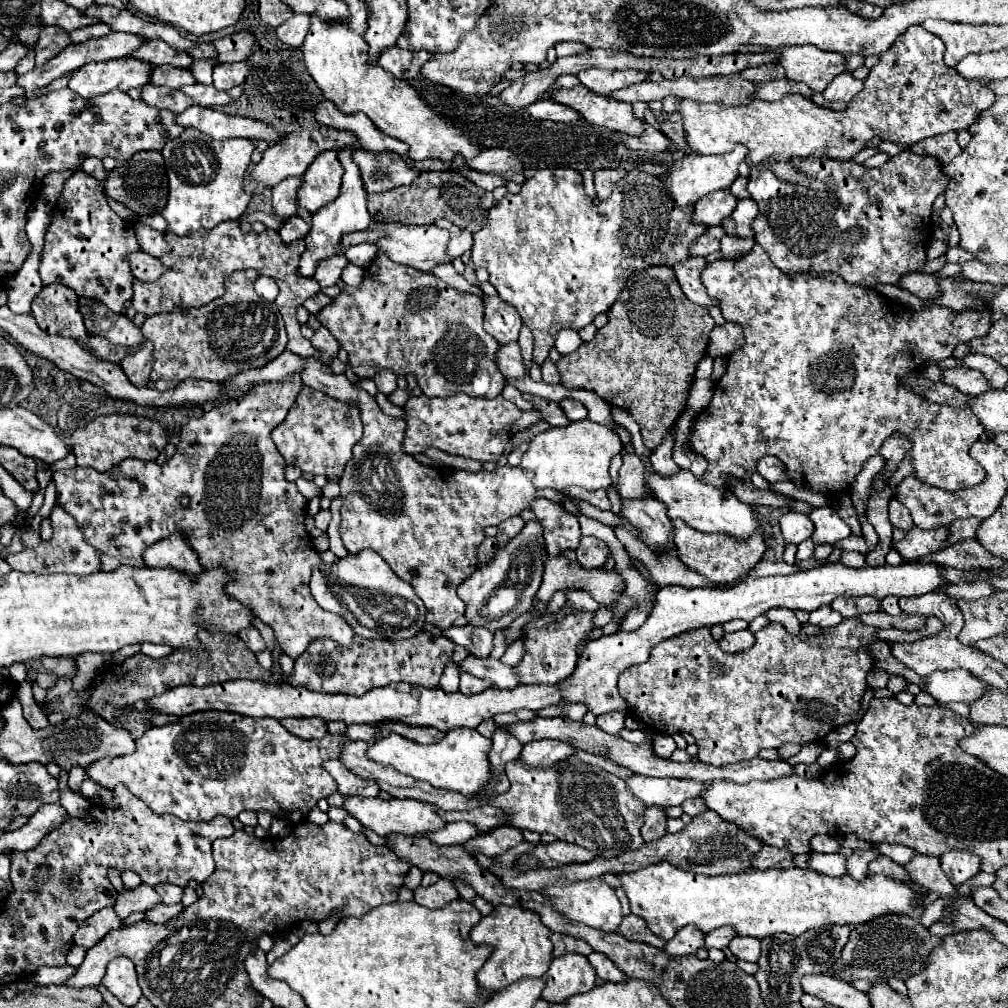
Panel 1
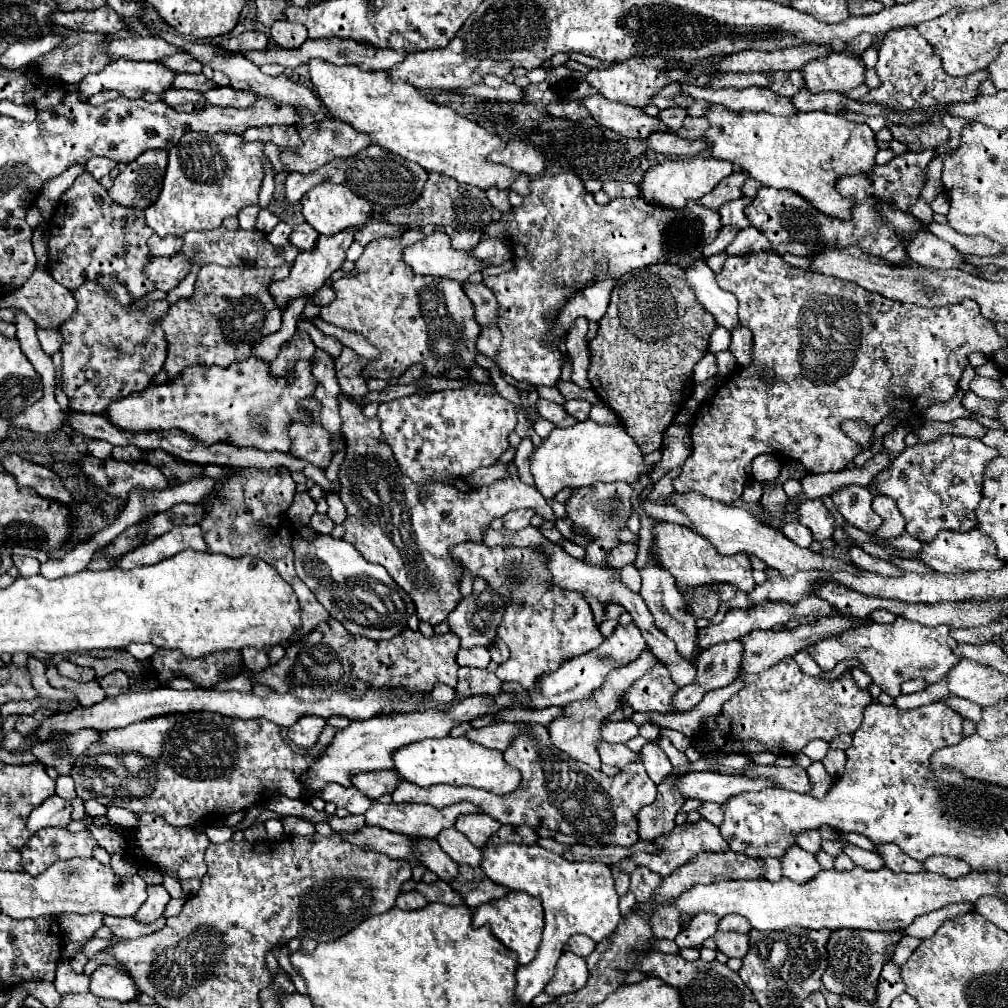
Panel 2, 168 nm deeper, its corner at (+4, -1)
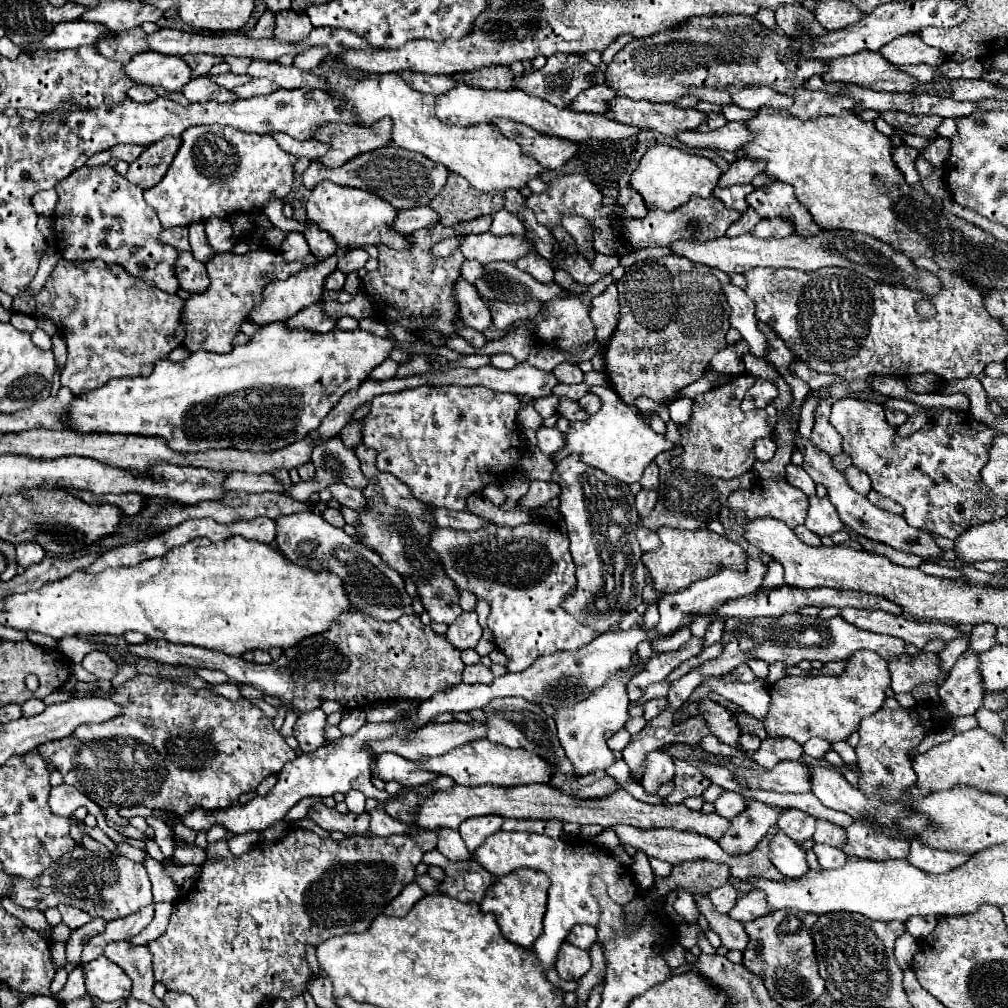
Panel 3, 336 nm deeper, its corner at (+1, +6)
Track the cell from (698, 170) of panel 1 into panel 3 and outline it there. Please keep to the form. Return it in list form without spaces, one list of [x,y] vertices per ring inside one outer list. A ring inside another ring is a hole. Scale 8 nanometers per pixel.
[[[654,145],[640,159],[638,169],[630,177],[630,185],[634,185],[634,189],[638,189],[638,193],[644,197],[646,207],[650,209],[660,207],[666,211],[674,211],[682,203],[686,203],[692,195],[710,197],[720,175],[722,175],[722,169],[712,159],[696,157],[668,145]]]

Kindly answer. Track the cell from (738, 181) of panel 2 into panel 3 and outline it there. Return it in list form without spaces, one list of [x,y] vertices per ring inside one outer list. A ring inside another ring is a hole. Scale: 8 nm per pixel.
[[[738,157],[738,161],[734,161],[730,165],[730,169],[720,177],[718,187],[732,187],[732,185],[746,185],[752,181],[754,175],[762,173],[766,165],[762,165],[762,161],[752,161],[748,157]]]

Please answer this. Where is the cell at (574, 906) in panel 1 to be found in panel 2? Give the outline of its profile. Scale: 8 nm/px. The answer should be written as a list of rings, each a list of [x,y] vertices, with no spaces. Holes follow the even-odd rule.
[[[487,844],[481,852],[483,858],[479,866],[483,866],[489,880],[507,886],[509,890],[525,890],[543,900],[545,928],[537,958],[531,964],[517,968],[515,996],[521,1006],[527,1006],[545,990],[569,936],[585,934],[599,942],[617,928],[621,920],[619,896],[615,892],[611,870],[603,862],[569,862],[551,850],[527,844]]]

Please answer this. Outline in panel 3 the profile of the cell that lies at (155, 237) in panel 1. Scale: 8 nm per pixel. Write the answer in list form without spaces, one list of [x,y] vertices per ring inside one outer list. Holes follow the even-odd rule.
[[[170,227],[170,229],[162,229],[162,233],[158,235],[160,243],[166,243],[178,251],[190,251],[188,245],[188,227]]]

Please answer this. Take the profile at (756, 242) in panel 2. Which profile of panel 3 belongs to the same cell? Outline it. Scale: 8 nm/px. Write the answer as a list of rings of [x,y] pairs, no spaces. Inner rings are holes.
[[[762,219],[750,233],[760,239],[782,239],[794,233],[794,225],[784,219]]]

